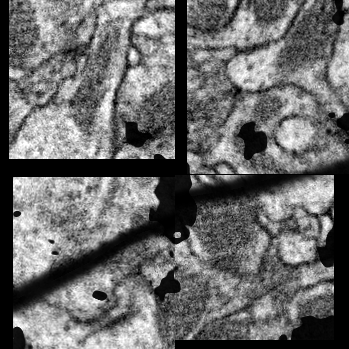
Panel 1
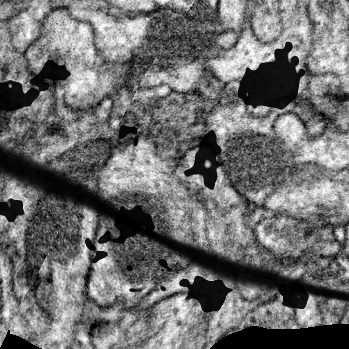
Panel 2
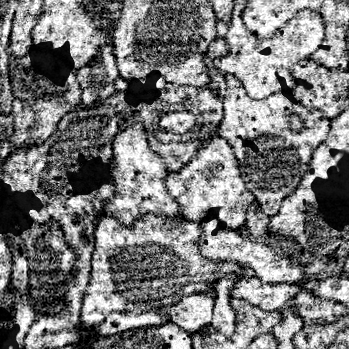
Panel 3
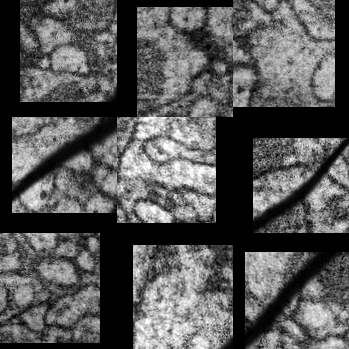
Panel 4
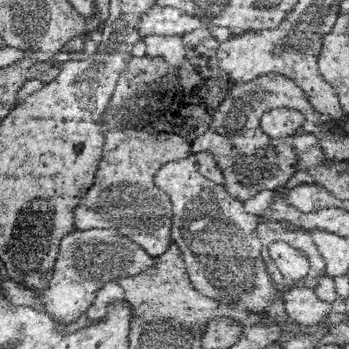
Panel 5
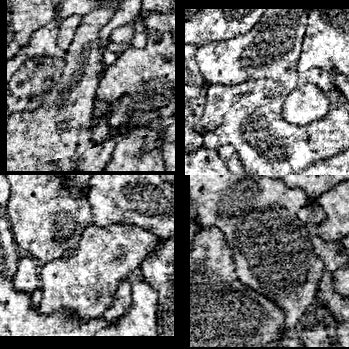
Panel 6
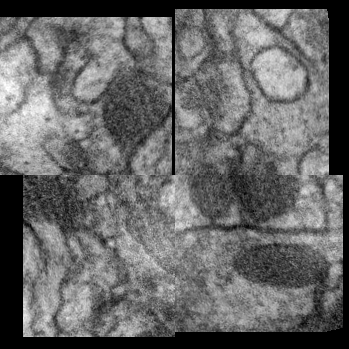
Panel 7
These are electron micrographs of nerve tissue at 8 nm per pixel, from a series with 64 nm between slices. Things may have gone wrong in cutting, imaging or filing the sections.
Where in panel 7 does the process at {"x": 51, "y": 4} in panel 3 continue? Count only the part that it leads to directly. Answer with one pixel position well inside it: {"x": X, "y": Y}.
{"x": 88, "y": 296}

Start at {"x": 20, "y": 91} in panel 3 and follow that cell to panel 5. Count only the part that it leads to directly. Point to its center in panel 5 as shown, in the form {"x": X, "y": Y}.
{"x": 24, "y": 1}

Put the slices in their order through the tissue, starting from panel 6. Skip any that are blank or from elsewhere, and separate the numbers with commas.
6, 1, 5, 4, 7, 2, 3

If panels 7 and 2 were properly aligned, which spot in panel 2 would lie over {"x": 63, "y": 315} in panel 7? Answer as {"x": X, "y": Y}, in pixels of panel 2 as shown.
{"x": 65, "y": 17}

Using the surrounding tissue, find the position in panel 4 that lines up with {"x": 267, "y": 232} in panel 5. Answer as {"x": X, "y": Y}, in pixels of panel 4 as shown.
{"x": 130, "y": 192}

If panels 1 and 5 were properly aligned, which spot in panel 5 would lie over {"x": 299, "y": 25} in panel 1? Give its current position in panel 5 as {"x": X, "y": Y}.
{"x": 293, "y": 22}

